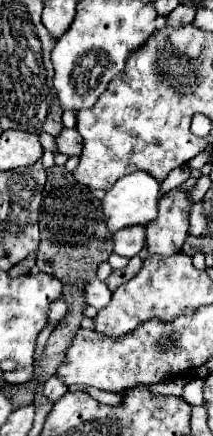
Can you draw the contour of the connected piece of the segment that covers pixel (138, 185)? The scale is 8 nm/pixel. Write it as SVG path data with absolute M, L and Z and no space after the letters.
M135 171L121 177L105 195L103 211L109 231L119 231L129 225L147 225L159 213L161 183L145 173Z

